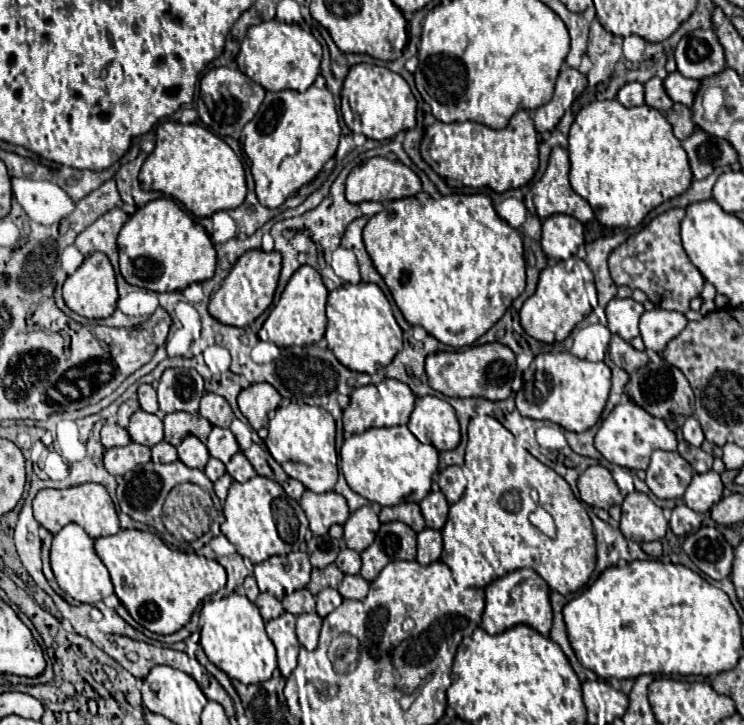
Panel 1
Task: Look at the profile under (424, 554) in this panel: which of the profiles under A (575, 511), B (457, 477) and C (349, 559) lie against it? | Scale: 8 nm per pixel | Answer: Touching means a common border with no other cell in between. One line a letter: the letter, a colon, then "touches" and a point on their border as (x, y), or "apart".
A: touches (442, 543)
B: apart
C: apart

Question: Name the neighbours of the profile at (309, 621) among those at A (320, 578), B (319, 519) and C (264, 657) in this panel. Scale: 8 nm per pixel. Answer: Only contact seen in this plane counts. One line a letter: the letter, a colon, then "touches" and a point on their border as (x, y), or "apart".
A: apart
B: apart
C: apart

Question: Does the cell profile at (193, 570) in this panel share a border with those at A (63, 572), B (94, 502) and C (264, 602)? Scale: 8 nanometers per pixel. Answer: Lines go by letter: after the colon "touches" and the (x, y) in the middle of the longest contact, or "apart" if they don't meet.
A: touches (104, 565)
B: touches (107, 535)
C: apart

